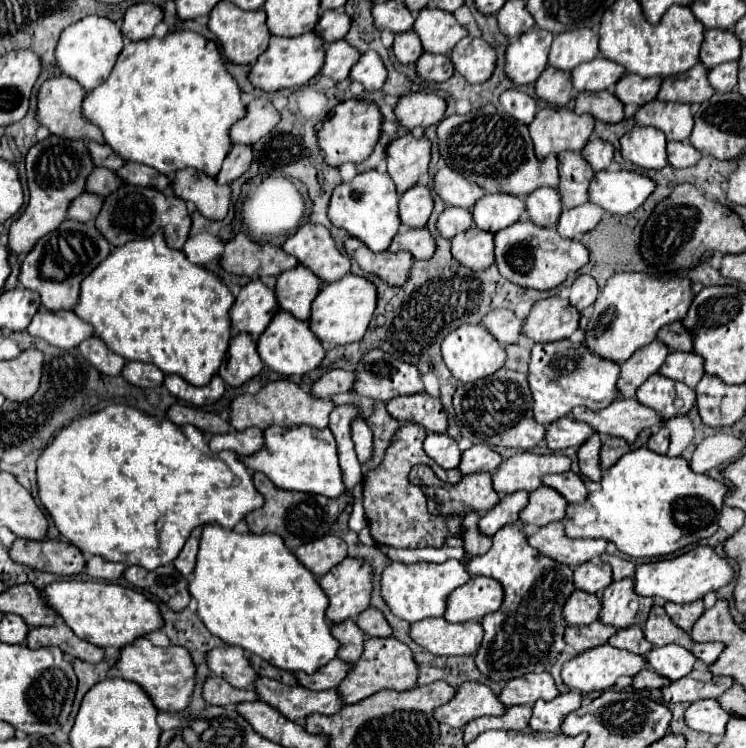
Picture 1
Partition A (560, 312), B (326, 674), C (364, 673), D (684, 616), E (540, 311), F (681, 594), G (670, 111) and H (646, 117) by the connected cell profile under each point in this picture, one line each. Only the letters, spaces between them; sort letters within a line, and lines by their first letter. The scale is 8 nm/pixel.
A E
B
C
D
F
G H

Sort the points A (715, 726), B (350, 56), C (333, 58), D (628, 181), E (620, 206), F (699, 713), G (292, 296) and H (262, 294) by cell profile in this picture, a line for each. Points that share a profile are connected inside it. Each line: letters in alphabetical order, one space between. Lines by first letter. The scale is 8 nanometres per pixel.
A F
B C
D E
G
H

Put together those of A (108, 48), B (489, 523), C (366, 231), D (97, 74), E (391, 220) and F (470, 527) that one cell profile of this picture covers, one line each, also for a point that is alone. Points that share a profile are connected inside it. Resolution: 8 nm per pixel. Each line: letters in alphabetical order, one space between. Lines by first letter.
A D
B
C E
F

